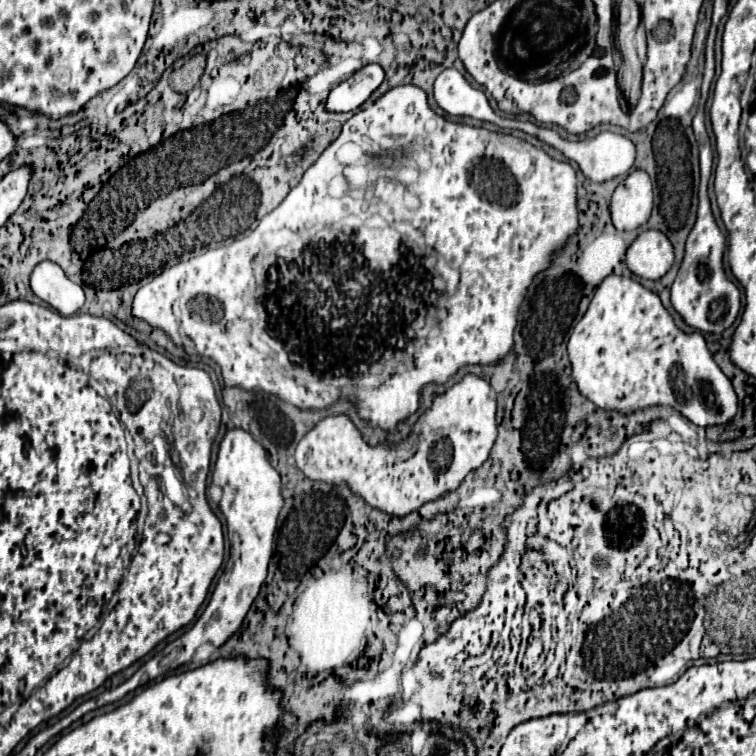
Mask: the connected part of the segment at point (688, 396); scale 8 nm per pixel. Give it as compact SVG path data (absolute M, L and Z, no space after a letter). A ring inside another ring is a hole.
M608 276L598 286L588 312L576 324L568 340L568 354L572 362L572 376L580 394L594 402L598 408L632 414L652 406L668 406L696 426L728 424L736 416L738 396L732 388L732 382L724 376L708 352L702 334L684 334L678 330L672 316L662 306L658 294L646 290L632 278Z

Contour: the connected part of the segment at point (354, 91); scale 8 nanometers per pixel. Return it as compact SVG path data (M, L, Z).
M368 64L354 72L348 80L338 84L330 92L324 108L328 112L354 112L370 98L370 94L382 84L382 80L384 70L378 64Z

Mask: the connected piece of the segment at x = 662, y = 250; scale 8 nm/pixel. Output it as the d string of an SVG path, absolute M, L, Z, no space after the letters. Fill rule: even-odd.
M658 230L642 232L626 252L626 264L632 274L644 280L660 280L674 262L670 240Z

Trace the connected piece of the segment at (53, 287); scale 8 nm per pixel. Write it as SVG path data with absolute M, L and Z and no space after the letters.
M40 262L32 276L30 286L38 298L48 302L60 314L70 316L84 304L84 290L66 278L62 268L54 262Z

